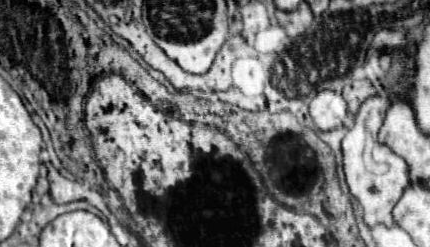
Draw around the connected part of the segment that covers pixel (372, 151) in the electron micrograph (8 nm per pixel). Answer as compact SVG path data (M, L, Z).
M373 96L367 102L363 102L355 116L353 126L343 138L343 172L351 194L357 198L357 202L363 208L363 218L367 226L375 226L375 224L393 226L395 222L391 210L401 198L403 190L409 186L405 160L401 160L387 146L381 146L377 142L377 132L383 126L387 106L389 104L383 96Z

